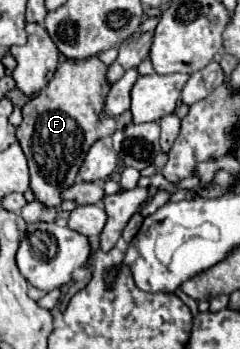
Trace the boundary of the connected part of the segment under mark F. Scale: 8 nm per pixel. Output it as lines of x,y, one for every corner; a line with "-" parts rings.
90,57
78,63
68,59
58,65
46,89
42,89
38,97
32,97
22,109
24,121
16,129
16,137
28,159
30,189
46,207
62,205
60,191
74,183
92,143
102,137
114,135
118,121
120,129
130,123
130,111
122,113
120,117
106,117
102,113
102,101
110,89
104,77
106,65
98,57

